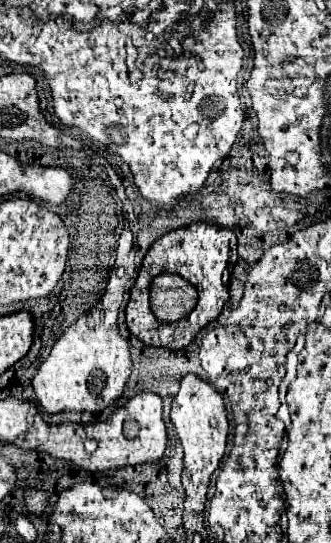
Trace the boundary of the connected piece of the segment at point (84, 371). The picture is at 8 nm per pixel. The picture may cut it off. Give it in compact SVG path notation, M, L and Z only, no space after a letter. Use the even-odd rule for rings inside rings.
M116 279L106 287L100 303L88 313L76 319L54 343L50 355L40 365L32 387L36 401L44 413L54 415L60 411L90 411L98 413L116 403L130 377L130 345L118 331L118 309L122 305L120 291L116 291Z

